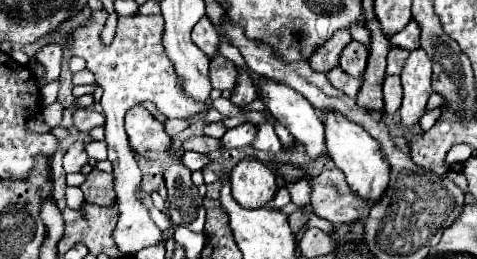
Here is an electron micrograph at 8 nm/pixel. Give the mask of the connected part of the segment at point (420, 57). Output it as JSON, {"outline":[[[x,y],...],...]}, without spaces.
{"outline":[[[417,48],[409,54],[403,70],[401,70],[401,84],[403,84],[403,104],[401,104],[401,122],[405,126],[415,124],[423,112],[425,104],[431,96],[431,60],[427,52]]]}

